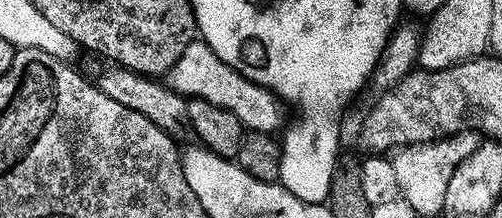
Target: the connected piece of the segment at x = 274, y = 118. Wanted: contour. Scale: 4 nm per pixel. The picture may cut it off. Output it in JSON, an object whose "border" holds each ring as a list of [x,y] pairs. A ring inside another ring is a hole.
{"border":[[[199,37],[186,47],[186,53],[168,71],[166,83],[177,94],[188,99],[210,101],[210,105],[218,105],[218,109],[234,113],[245,132],[261,131],[271,135],[281,130],[280,122],[284,119],[280,112],[281,100],[273,91],[267,91],[262,85],[238,73],[238,69],[226,65],[226,61],[222,61],[222,57],[218,57],[218,53],[214,53],[214,49],[210,49],[210,45]]]}

